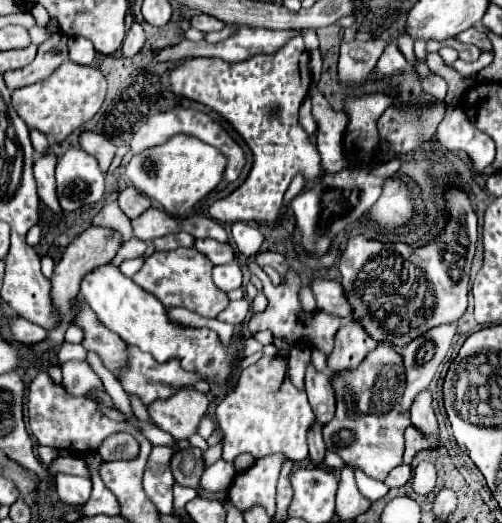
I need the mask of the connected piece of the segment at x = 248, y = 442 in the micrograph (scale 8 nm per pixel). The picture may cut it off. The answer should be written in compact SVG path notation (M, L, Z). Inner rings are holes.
M262 357L258 363L244 369L236 389L218 405L216 417L224 431L222 457L230 463L242 453L250 453L256 459L272 453L284 453L294 461L304 461L308 457L308 429L314 425L316 417L306 393L300 393L290 383L288 363L282 357Z

